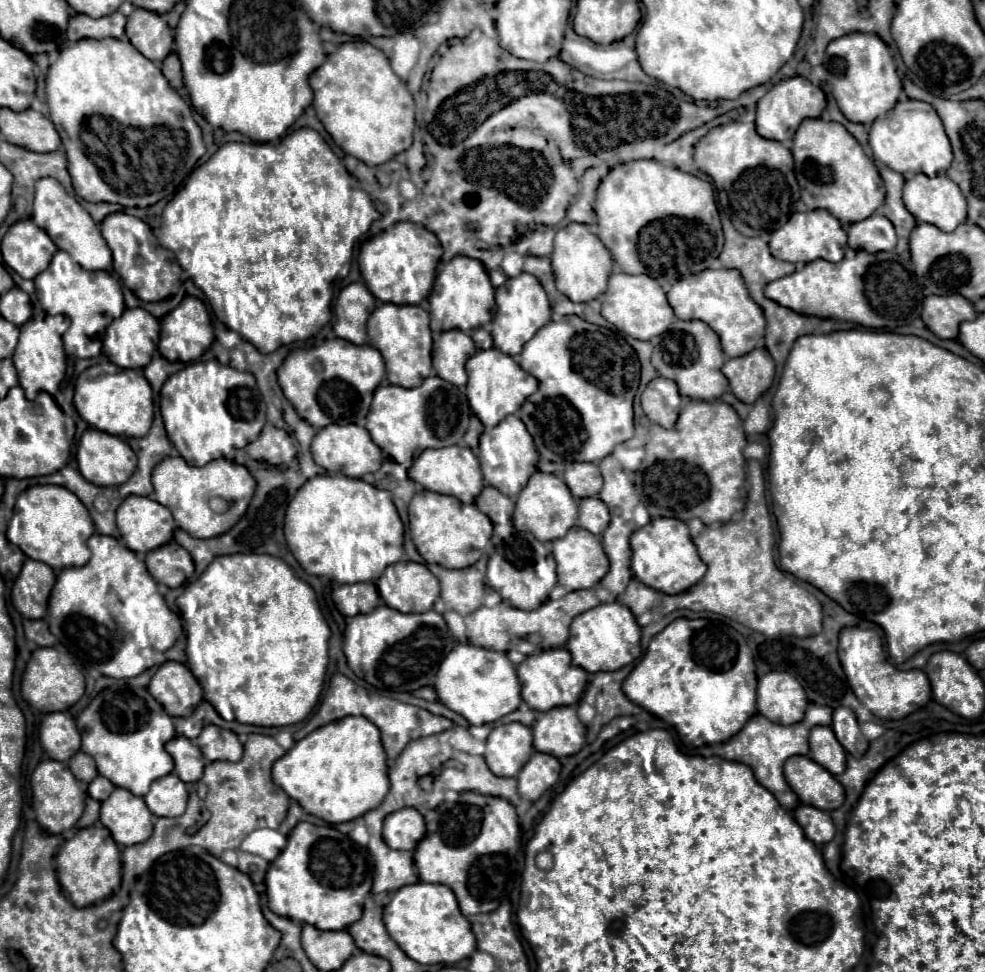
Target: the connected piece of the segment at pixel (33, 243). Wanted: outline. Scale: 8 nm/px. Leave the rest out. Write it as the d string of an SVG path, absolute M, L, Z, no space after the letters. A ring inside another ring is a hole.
M29 218L13 224L1 242L5 264L27 280L43 272L55 252L57 246L51 242L47 232L39 230L39 226Z

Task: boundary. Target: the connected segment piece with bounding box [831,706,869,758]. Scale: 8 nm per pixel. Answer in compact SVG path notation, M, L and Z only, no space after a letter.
M843 706L837 708L837 710L833 712L833 724L831 724L831 728L833 728L837 740L841 742L841 746L843 746L849 754L853 754L853 756L857 756L857 758L865 754L869 742L867 742L867 738L861 734L859 722L857 722L857 718L855 718L855 714L853 714L851 708L843 708Z

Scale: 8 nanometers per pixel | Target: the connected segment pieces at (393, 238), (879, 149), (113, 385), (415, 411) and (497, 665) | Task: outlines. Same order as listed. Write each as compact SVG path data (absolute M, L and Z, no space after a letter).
M397 222L379 236L363 242L357 262L375 298L391 304L419 304L429 296L441 254L441 244L433 232L425 230L421 224Z
M921 100L897 102L885 116L877 118L869 132L869 146L875 160L899 174L923 172L927 176L937 176L953 162L951 144L943 130L939 114L935 114L935 108L931 104Z
M101 362L77 378L75 408L93 428L115 436L147 436L153 424L153 390L141 370L123 370L111 362Z
M427 378L421 386L417 388L401 388L401 386L379 386L373 396L371 410L367 414L367 430L373 438L373 442L387 452L395 462L403 464L409 468L413 464L413 456L421 454L427 448L443 448L447 446L447 440L441 440L435 436L435 432L427 426L425 420L425 406L431 394L441 388L443 380L441 378Z
M467 642L457 644L455 650L451 650L451 654L443 660L437 672L435 690L447 708L465 716L475 726L495 722L517 710L521 704L521 686L509 658L495 650L477 648Z

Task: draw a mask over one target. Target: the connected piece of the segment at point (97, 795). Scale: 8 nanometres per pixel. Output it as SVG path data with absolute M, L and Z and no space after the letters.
M97 776L97 778L89 784L89 788L87 788L89 796L91 796L93 800L99 800L99 802L107 800L107 798L109 798L109 794L111 794L113 790L115 790L115 784L113 784L111 780L103 778L103 776Z

